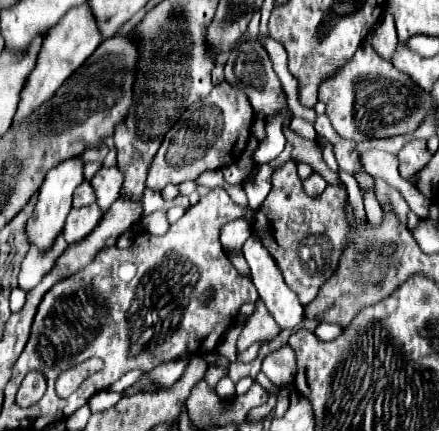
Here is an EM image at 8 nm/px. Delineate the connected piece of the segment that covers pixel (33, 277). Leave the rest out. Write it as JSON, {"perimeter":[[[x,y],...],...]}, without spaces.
{"perimeter":[[[63,235],[57,237],[55,245],[49,251],[39,251],[37,247],[31,247],[19,271],[19,287],[23,291],[29,291],[31,287],[35,287],[41,281],[41,277],[53,267],[53,259],[57,259],[63,247],[67,247]]]}

